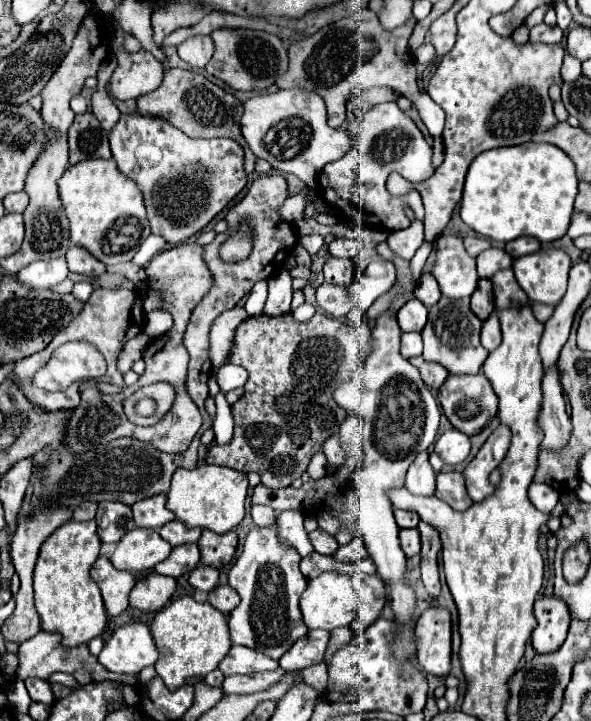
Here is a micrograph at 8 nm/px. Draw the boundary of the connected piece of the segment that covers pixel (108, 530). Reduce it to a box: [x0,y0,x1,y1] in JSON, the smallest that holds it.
[96,501,136,543]

